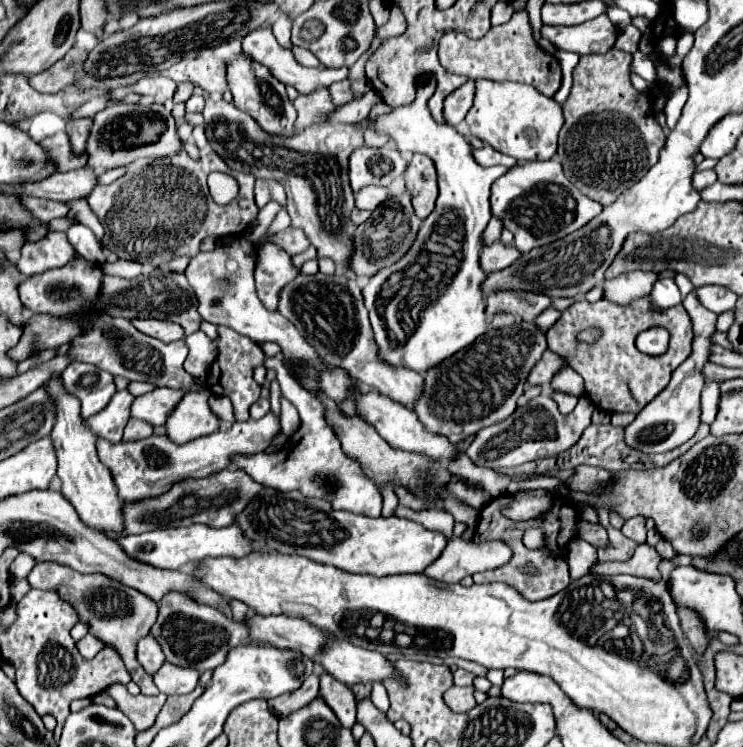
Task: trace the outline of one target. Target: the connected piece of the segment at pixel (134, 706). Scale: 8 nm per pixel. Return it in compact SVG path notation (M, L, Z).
M115 684L107 690L107 694L117 702L117 708L127 714L127 718L133 722L135 730L147 730L149 726L155 724L155 718L159 714L159 710L163 708L163 702L166 701L167 696L159 693L157 696L131 696L127 692L125 686Z

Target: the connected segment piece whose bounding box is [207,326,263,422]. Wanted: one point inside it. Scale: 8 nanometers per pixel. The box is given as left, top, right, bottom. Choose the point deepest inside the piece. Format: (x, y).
(231, 374)

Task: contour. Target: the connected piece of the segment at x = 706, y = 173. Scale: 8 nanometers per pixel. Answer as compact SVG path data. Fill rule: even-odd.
M701 170L701 172L695 172L695 176L693 176L693 188L695 188L695 190L701 190L701 188L713 184L715 180L717 180L717 174L715 174L713 170Z

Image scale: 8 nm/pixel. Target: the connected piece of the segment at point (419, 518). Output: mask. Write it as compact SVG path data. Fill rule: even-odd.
M399 504L395 510L395 515L416 521L429 530L443 532L443 536L447 536L449 540L451 540L451 536L453 536L455 520L453 520L451 514L445 512L445 510L439 510L439 508L437 508L437 510L415 512L415 510Z

